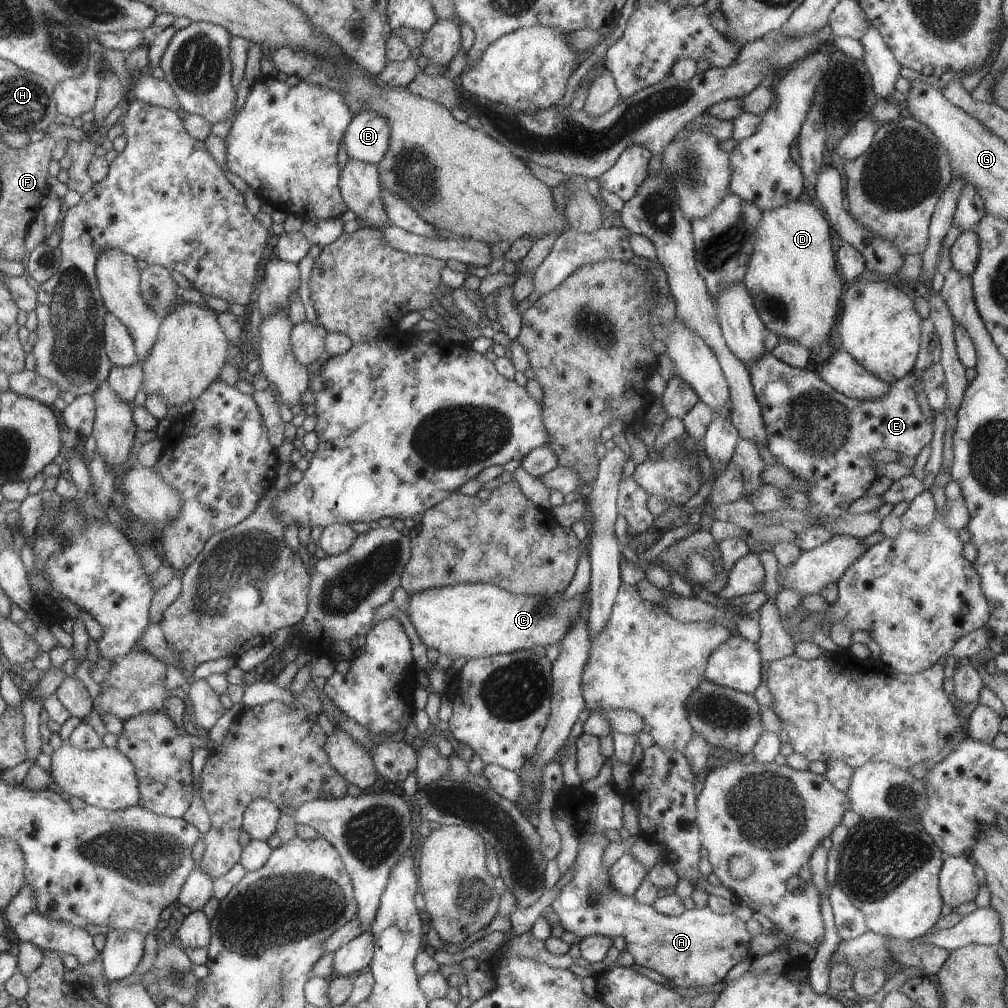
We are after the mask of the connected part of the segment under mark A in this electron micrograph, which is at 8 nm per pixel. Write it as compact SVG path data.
M613 783L603 785L594 794L584 794L582 786L565 784L555 806L570 812L577 837L582 837L585 844L579 844L574 878L550 906L556 911L565 931L582 939L592 935L613 940L622 938L638 966L666 976L680 988L698 988L709 984L717 987L732 966L747 959L752 963L756 959L750 948L753 936L746 929L746 923L735 915L719 915L707 906L685 909L680 916L669 917L659 913L652 905L635 902L634 895L621 895L611 886L609 869L602 866L602 854L610 843L604 836L604 830L622 828L622 812L627 799Z

